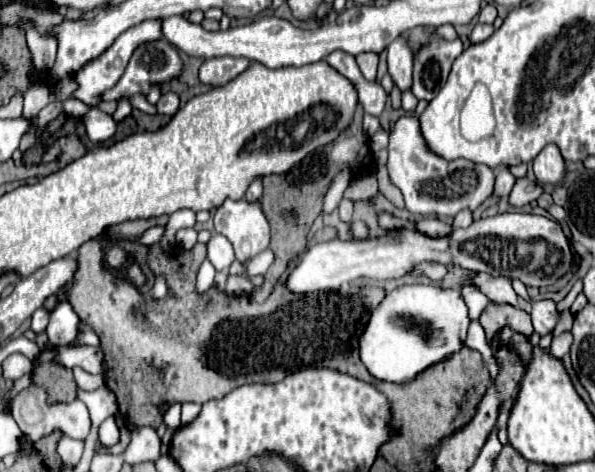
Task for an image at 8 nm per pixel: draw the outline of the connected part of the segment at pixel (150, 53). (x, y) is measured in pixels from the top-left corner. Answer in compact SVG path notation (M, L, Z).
M165 38L141 44L133 52L121 80L105 92L105 100L119 102L139 92L147 94L153 84L163 84L171 78L177 78L181 70L181 58Z

